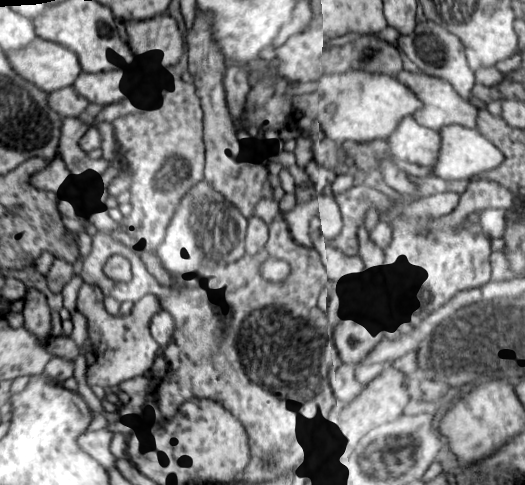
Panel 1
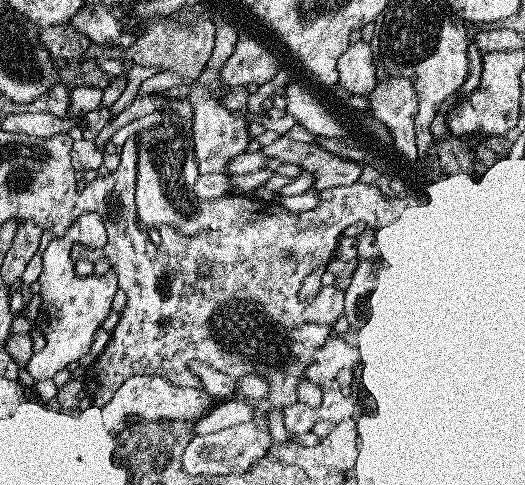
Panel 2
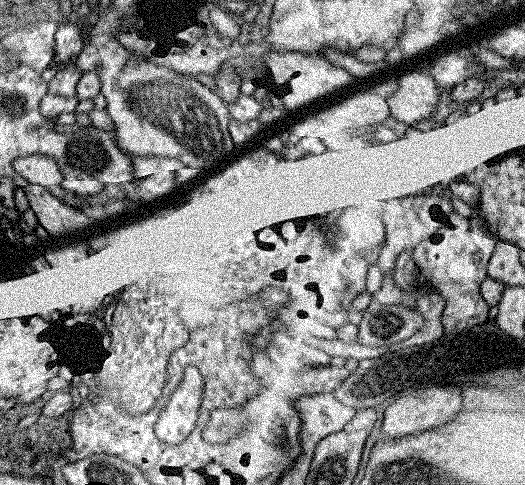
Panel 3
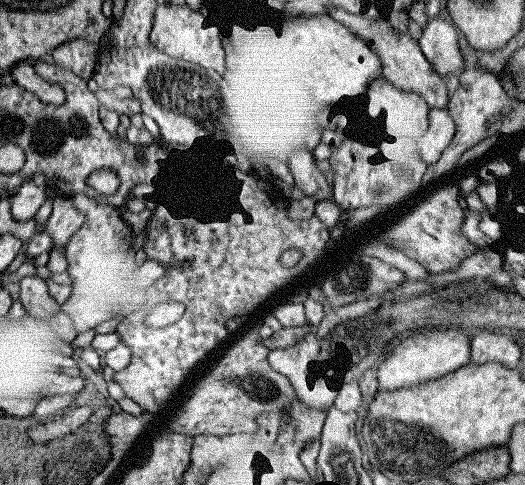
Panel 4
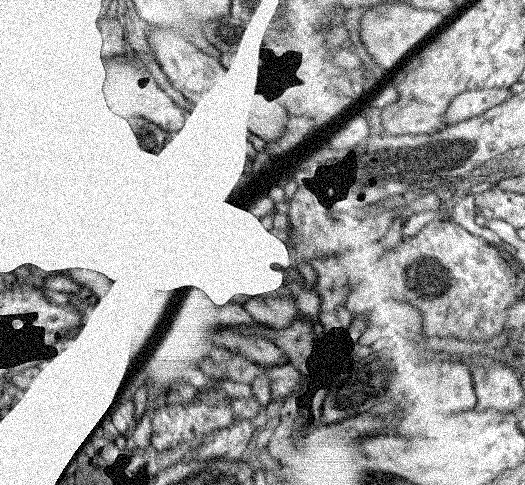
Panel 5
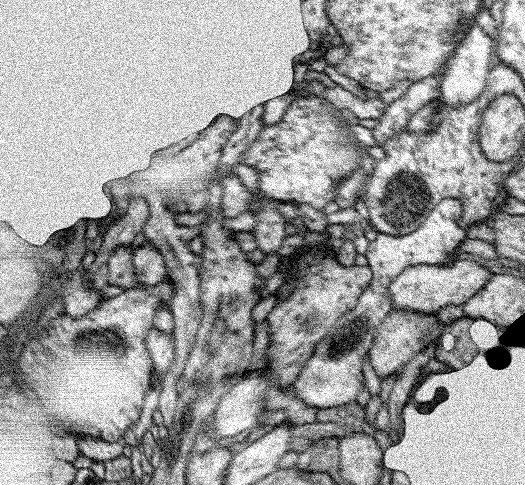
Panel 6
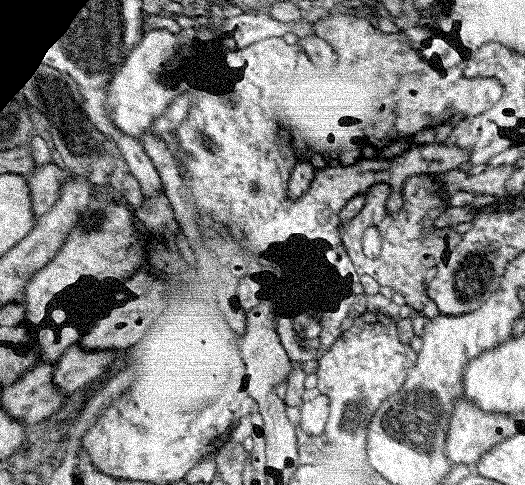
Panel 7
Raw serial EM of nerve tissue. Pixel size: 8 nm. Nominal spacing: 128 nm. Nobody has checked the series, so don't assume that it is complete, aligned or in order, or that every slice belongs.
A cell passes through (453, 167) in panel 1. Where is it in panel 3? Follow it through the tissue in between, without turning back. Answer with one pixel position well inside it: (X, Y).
(418, 97)

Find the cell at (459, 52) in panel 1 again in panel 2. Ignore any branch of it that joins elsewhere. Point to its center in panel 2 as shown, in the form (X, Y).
(395, 100)

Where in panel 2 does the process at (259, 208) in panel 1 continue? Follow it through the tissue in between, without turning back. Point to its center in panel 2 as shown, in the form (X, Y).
(247, 163)

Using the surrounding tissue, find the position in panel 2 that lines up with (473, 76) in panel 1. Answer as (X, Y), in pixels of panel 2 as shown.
(428, 120)

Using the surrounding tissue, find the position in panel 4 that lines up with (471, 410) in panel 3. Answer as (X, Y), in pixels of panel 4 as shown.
(486, 367)

